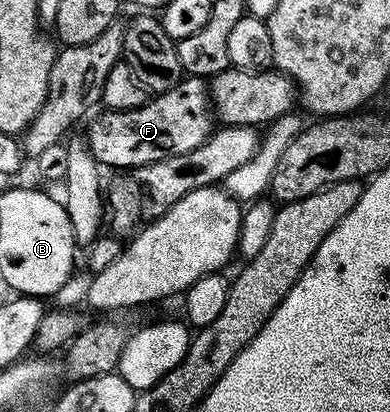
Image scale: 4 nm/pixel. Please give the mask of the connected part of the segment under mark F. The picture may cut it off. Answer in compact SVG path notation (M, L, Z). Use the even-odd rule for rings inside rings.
M191 76L185 77L173 90L155 95L143 106L129 110L105 109L103 113L101 118L93 120L86 133L88 147L101 167L117 166L125 172L170 156L182 156L182 152L198 148L214 129L209 83Z

